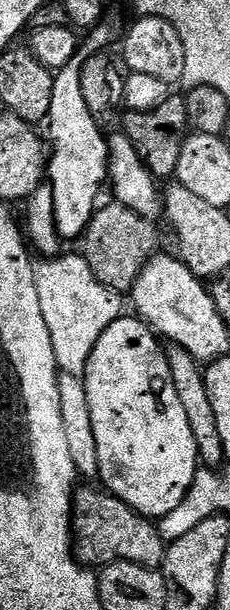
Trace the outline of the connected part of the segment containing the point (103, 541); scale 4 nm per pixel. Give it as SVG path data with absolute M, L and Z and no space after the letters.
M77 487L72 497L72 534L76 559L85 566L107 566L119 560L128 560L144 568L159 569L164 563L166 551L159 527L151 519L123 504L111 492L96 488Z

